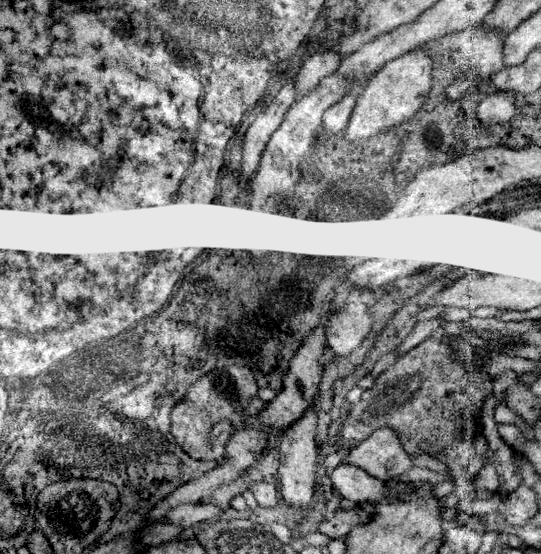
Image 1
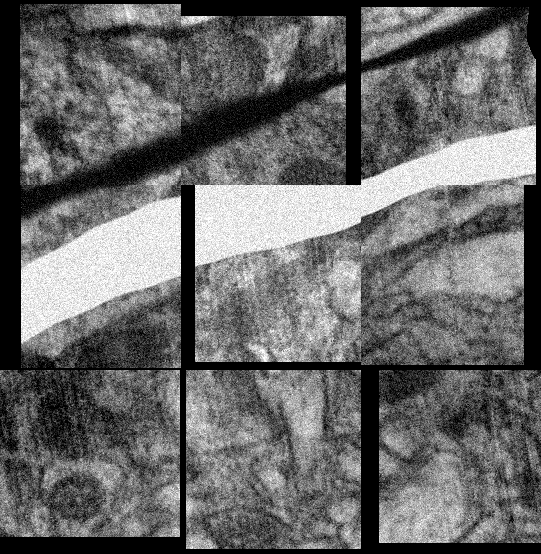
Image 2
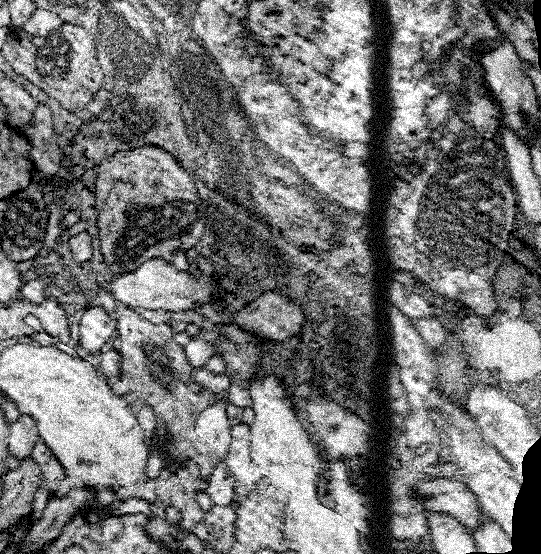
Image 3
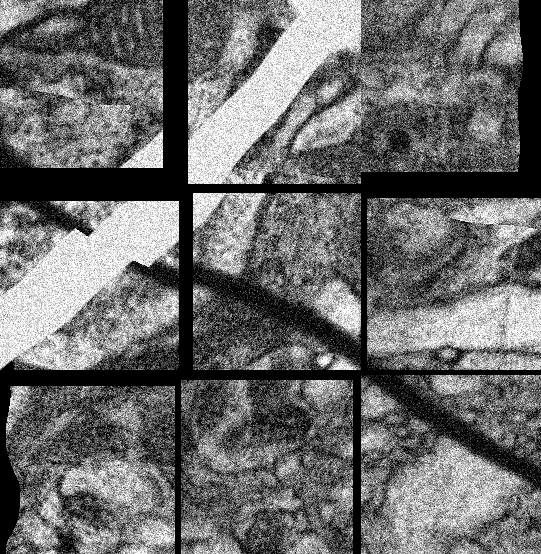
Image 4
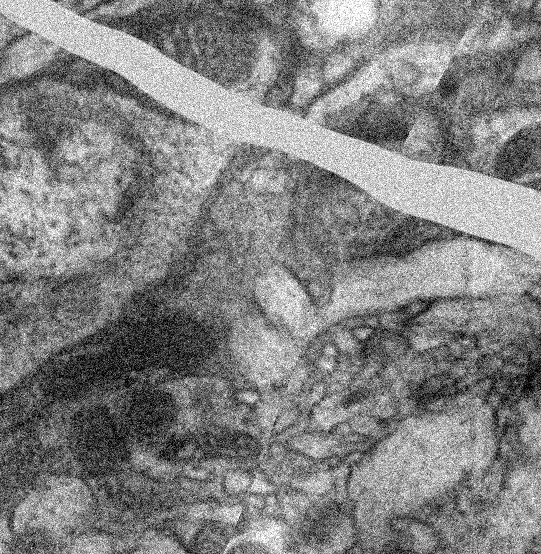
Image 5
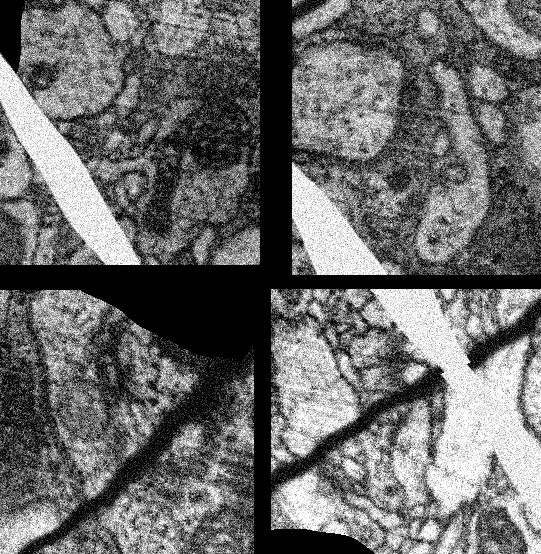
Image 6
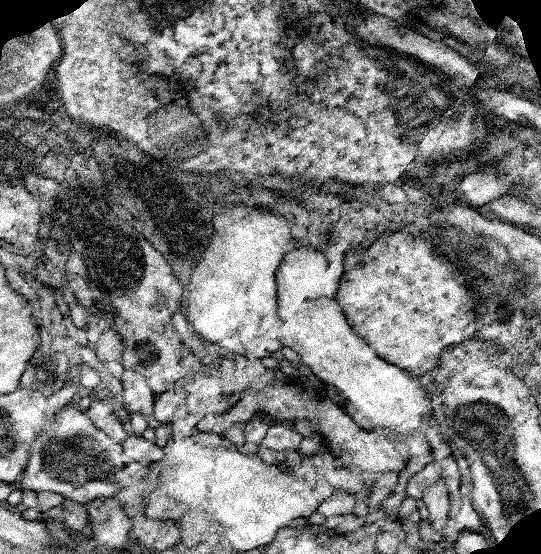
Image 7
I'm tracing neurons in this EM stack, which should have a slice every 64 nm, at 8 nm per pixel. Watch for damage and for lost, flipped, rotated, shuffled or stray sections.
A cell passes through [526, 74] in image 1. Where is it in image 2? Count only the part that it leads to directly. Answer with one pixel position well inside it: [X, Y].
[492, 42]

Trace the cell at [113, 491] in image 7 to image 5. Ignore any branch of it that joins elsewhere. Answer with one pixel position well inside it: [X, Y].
[320, 526]

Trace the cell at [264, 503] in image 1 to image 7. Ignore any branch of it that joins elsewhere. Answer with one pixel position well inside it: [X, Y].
[108, 348]

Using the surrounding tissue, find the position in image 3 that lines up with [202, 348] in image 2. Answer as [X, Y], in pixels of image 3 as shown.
[197, 181]

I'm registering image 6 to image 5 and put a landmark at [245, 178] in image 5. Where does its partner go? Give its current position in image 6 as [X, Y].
[434, 12]

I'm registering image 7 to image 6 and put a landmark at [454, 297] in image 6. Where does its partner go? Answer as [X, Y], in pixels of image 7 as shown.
[197, 384]

